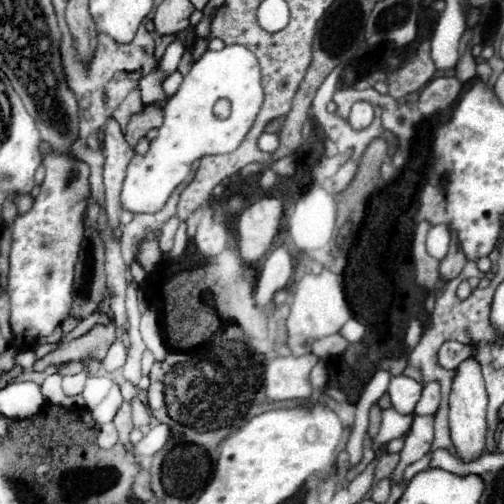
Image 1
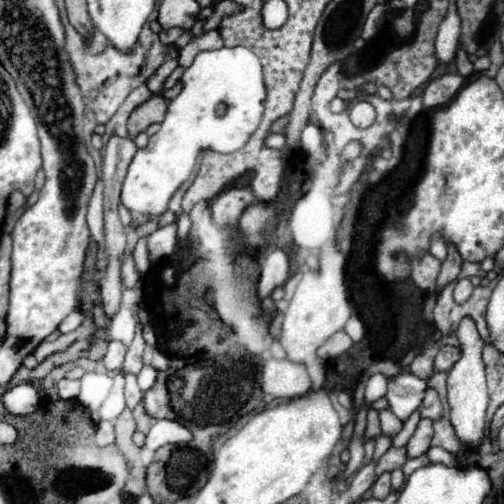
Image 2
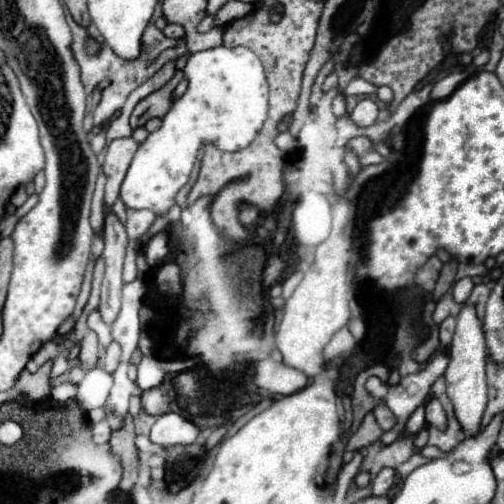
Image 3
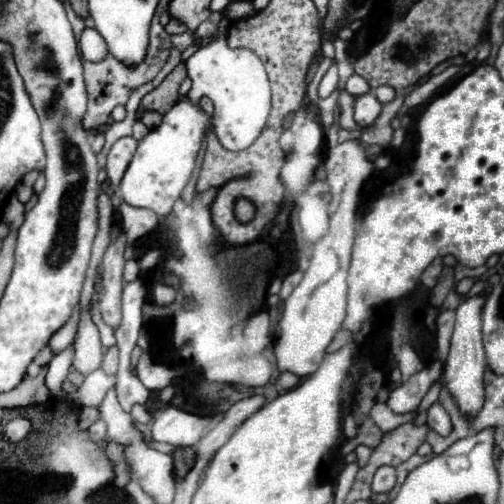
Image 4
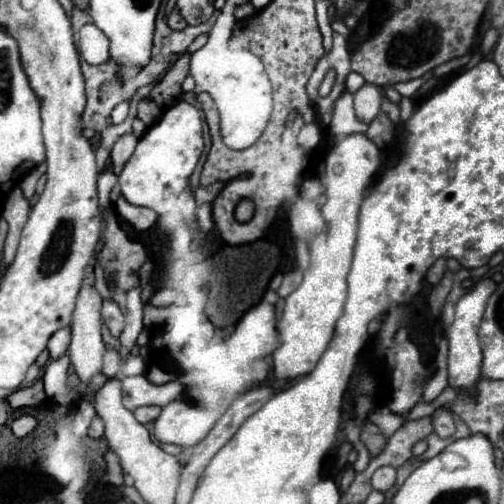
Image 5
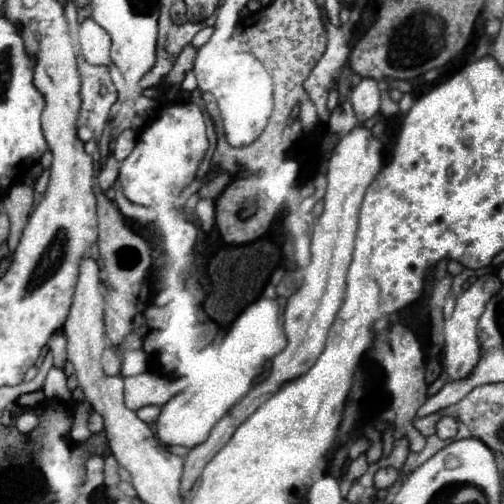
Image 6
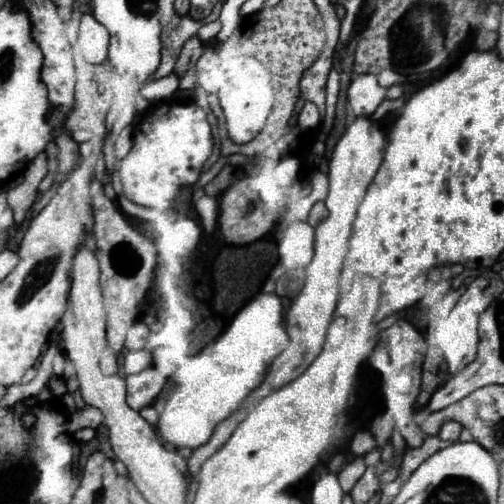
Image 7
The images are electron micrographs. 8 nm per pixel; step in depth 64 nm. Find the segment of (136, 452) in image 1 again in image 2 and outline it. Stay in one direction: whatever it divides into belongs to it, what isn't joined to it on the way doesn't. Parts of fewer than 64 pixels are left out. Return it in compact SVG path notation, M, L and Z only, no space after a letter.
M158 420L150 428L144 446L148 450L158 450L164 444L186 444L186 442L190 442L190 438L192 438L192 434L188 432L188 428L184 428L176 420Z

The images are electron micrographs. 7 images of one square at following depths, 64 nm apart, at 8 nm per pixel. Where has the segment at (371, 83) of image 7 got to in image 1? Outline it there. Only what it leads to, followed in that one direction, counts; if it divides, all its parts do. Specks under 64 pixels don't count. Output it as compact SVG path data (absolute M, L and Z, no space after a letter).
M356 102L350 110L350 116L348 116L348 122L354 130L362 130L362 128L368 128L374 120L374 106L368 104L368 102Z

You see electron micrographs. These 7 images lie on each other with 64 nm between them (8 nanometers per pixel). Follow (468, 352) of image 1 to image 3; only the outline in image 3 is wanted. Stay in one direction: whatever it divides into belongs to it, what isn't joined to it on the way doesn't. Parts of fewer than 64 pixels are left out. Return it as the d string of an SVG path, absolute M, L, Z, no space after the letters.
M438 352L426 370L422 372L414 372L414 374L408 374L404 378L400 378L398 384L394 386L388 386L388 394L386 394L386 406L394 413L394 416L398 418L398 424L384 432L380 442L384 446L392 444L400 432L404 430L404 422L406 418L420 406L424 404L426 396L430 394L430 386L434 384L434 380L438 376L444 374L444 368L448 366L448 352Z

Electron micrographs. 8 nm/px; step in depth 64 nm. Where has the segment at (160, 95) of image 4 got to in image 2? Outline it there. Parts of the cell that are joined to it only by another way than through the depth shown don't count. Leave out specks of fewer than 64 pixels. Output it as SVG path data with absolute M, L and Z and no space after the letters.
M160 96L148 98L142 106L138 106L128 120L128 138L134 140L140 132L146 132L150 124L160 124L166 114L166 102Z

